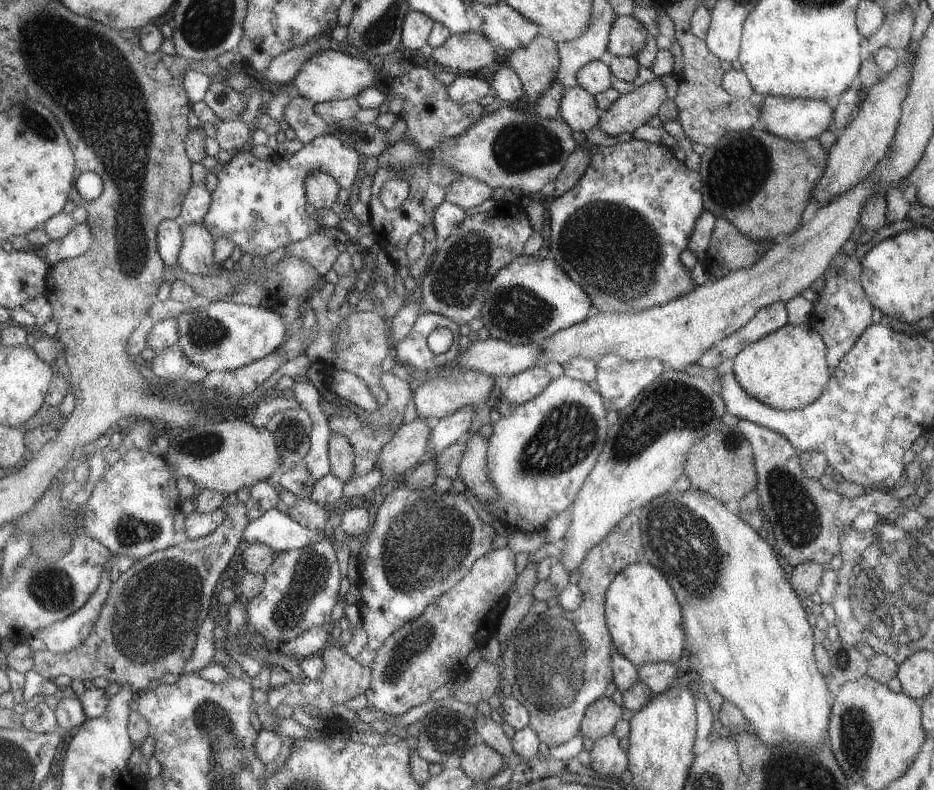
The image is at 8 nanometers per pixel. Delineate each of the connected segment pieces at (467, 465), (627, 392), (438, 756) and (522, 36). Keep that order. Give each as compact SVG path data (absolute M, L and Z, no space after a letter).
M473 431L461 464L461 477L480 501L491 501L497 494L487 469L487 447L489 446L487 440L485 437L477 436Z
M607 354L597 362L595 384L598 384L598 394L605 407L619 411L653 383L664 369L656 359L627 361Z
M440 708L434 712L428 713L422 720L423 728L419 734L419 753L431 763L440 762L444 767L460 767L463 763L463 758L468 754L468 751L480 742L478 736L477 724L466 714L450 708Z
M507 4L477 5L479 31L495 47L516 51L518 47L525 47L538 34L543 33L534 21L528 20Z

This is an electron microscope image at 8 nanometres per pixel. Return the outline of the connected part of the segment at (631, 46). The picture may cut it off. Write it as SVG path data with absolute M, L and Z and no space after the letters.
M620 15L609 32L608 52L615 56L635 57L646 44L648 31L632 15Z

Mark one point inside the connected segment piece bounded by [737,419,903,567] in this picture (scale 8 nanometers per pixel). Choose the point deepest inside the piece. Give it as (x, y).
(808, 520)

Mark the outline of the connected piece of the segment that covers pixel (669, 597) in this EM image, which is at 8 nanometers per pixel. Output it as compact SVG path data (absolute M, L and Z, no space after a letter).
M646 560L628 565L609 584L605 619L617 651L637 667L646 663L674 663L686 649L682 607L666 577Z

